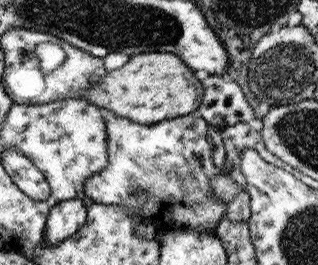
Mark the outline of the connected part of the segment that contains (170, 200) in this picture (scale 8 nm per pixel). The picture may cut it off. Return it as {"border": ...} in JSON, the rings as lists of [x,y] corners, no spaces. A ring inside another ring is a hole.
{"border":[[[102,110],[102,117],[107,134],[107,166],[99,173],[85,181],[84,192],[95,203],[109,205],[123,203],[131,207],[131,219],[137,225],[152,224],[158,239],[168,231],[197,231],[202,234],[213,234],[222,220],[227,203],[216,199],[210,193],[209,180],[216,175],[222,175],[222,167],[228,157],[223,143],[222,130],[207,124],[195,114],[161,121],[160,123],[141,125],[119,115]],[[133,192],[148,193],[139,202],[133,197]]]}

